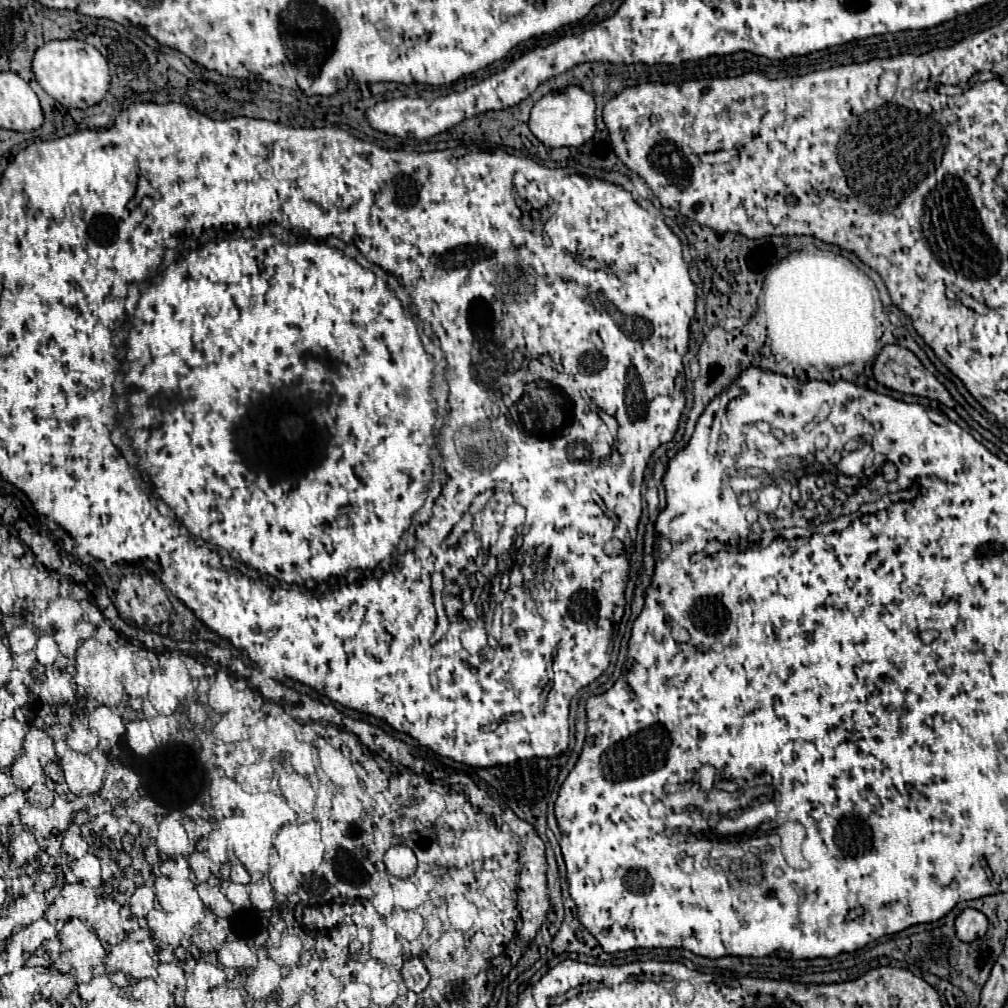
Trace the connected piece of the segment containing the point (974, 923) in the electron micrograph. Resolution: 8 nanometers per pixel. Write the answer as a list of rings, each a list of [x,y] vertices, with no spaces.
[[[966,908],[956,916],[954,928],[956,928],[956,936],[962,942],[974,942],[986,934],[988,920],[986,920],[986,916],[982,916],[982,912],[978,912],[974,908]]]

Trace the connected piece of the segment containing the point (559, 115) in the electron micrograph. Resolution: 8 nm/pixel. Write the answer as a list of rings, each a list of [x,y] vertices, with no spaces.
[[[568,86],[564,90],[558,92],[550,92],[546,96],[542,96],[532,112],[530,112],[530,130],[532,134],[546,146],[550,148],[562,148],[562,146],[580,146],[584,142],[588,142],[594,132],[596,132],[596,124],[594,124],[594,98],[592,94],[584,92],[578,86]]]

